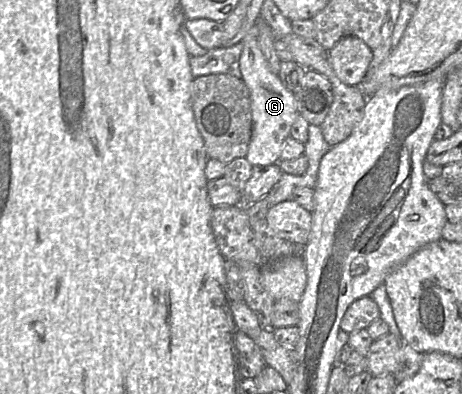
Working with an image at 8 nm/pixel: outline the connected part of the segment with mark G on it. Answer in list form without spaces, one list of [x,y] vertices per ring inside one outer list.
[[[255,25],[253,31],[242,39],[242,43],[240,69],[242,80],[250,92],[253,121],[246,159],[252,166],[270,165],[280,161],[283,144],[290,136],[291,127],[297,116],[300,115],[297,100],[294,93],[283,85],[278,74],[271,71],[255,36]]]

